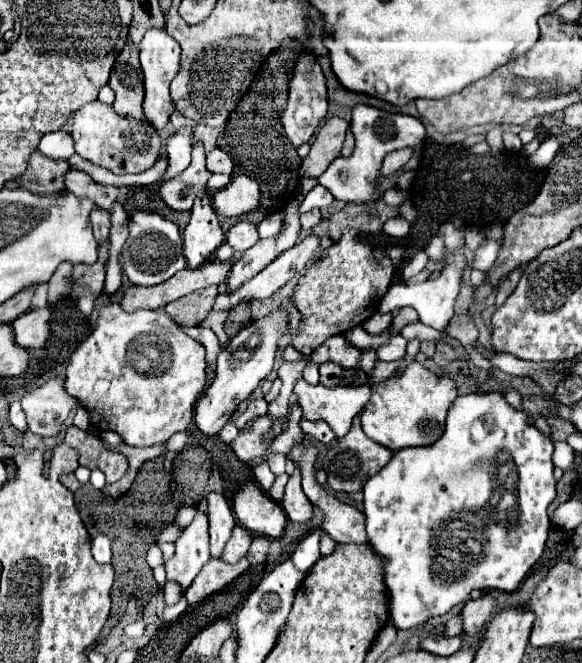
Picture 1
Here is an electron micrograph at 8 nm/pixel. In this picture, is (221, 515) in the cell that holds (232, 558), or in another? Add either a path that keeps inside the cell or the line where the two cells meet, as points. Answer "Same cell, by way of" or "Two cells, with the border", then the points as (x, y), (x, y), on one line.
Two cells, with the border (221, 559), (227, 541), (230, 539), (233, 529), (238, 524)

